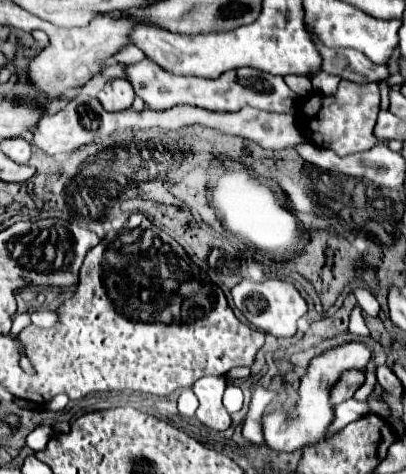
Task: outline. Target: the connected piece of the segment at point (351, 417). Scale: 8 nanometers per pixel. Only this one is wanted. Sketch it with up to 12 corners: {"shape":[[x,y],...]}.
{"shape":[[349,399],[335,407],[325,439],[351,421],[367,415],[369,405]]}

